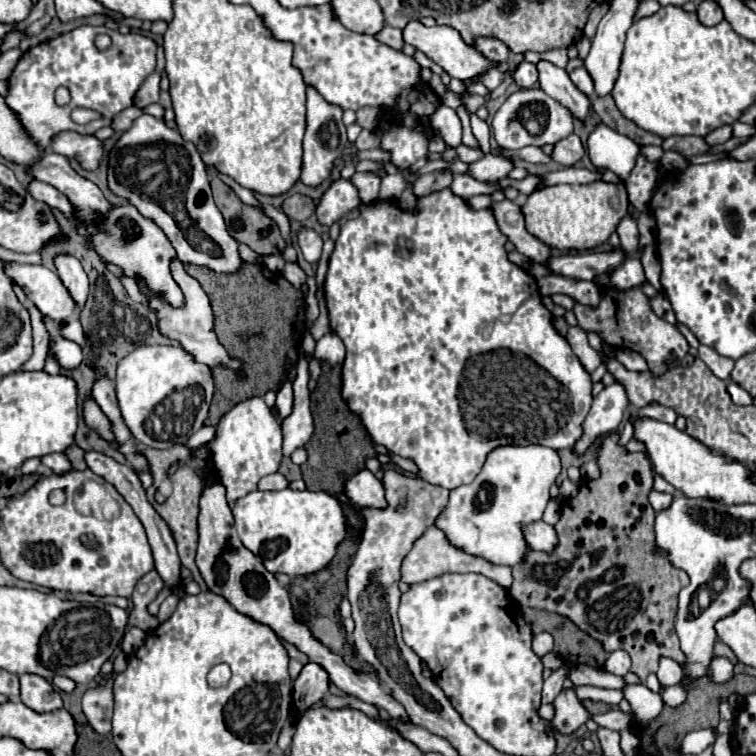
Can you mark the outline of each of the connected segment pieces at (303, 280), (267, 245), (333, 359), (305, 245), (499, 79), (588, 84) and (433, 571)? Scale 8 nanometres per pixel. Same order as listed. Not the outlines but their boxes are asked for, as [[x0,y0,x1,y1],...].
[[283,262,307,290],[211,176,285,254],[315,332,345,364],[299,230,323,264],[480,68,505,91],[569,66,593,96],[401,526,513,590]]

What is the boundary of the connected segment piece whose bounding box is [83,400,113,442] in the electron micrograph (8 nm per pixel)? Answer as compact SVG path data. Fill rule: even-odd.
M89 400L89 402L85 404L83 416L85 416L85 422L87 422L89 428L97 430L103 438L107 438L107 440L113 442L113 434L111 434L111 430L109 430L109 420L107 420L105 414L99 410L99 406L97 406L95 400Z

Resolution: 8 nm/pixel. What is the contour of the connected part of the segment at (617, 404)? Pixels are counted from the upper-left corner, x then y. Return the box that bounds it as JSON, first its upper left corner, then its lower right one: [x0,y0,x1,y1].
[575,382,629,454]

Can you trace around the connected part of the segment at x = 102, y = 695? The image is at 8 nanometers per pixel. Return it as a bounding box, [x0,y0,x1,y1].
[83,682,113,734]

